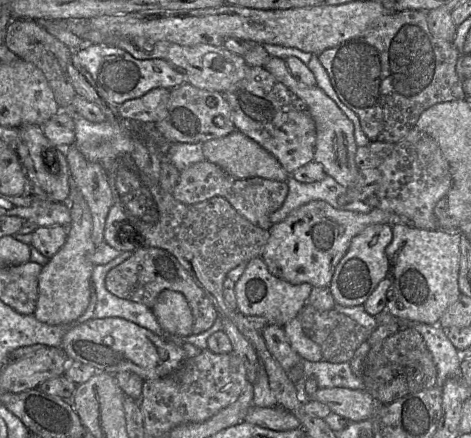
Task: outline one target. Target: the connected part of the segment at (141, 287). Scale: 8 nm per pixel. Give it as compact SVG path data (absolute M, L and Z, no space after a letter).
M141 246L130 258L108 272L105 279L105 286L113 295L144 304L150 309L154 307L158 296L164 290L173 290L182 293L193 315L192 335L199 334L211 328L219 316L206 291L180 264L174 255L161 248Z

